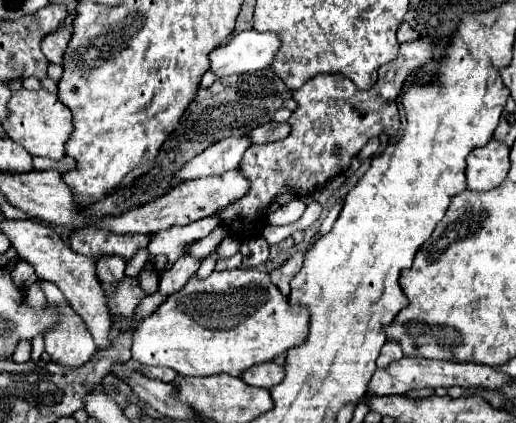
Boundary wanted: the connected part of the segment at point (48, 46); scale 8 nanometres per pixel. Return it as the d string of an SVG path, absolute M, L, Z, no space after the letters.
M62 25L62 27L58 27L54 33L48 33L46 37L42 37L40 47L42 47L42 53L46 55L48 61L52 61L52 63L62 63L62 55L64 55L64 51L66 51L66 47L68 47L70 35L72 35L72 31Z

